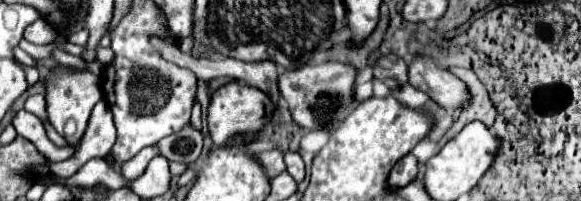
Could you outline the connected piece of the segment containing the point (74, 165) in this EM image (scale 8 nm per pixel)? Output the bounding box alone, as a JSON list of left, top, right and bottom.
[53,101,117,177]

